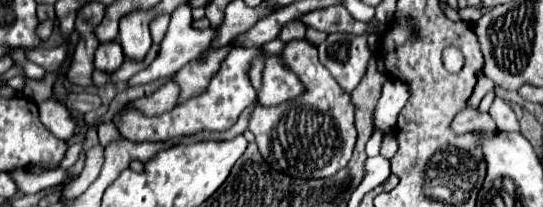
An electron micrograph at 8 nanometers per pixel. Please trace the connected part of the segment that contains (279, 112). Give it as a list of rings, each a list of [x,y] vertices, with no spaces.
[[[309,41],[287,43],[283,59],[287,67],[303,79],[307,95],[269,109],[257,105],[251,115],[249,131],[253,131],[263,159],[267,159],[267,163],[271,163],[277,171],[301,179],[331,177],[349,163],[357,141],[355,105],[351,101],[351,93],[343,91],[331,73],[319,63],[317,47]]]

